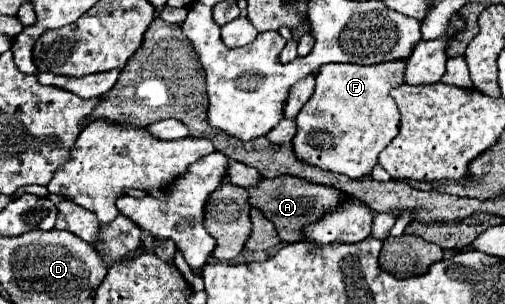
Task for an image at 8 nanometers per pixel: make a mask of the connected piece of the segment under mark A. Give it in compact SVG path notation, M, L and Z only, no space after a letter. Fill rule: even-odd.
M278 176L278 178L262 178L260 184L252 186L248 190L248 202L250 206L262 210L262 214L274 224L278 236L284 242L300 242L300 228L320 220L326 212L330 212L332 208L336 208L340 202L344 200L342 192L332 188L332 186L320 186L320 184L312 184L308 180L302 178L294 178L294 176Z

